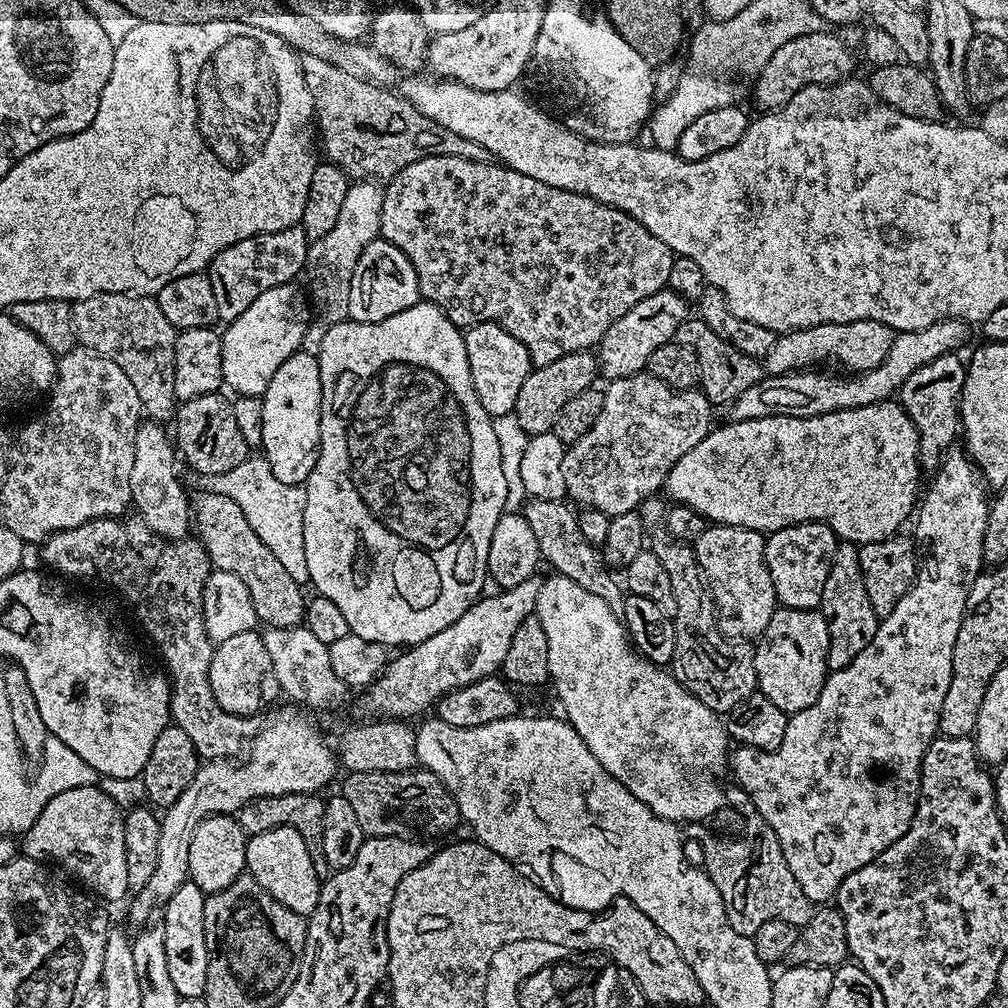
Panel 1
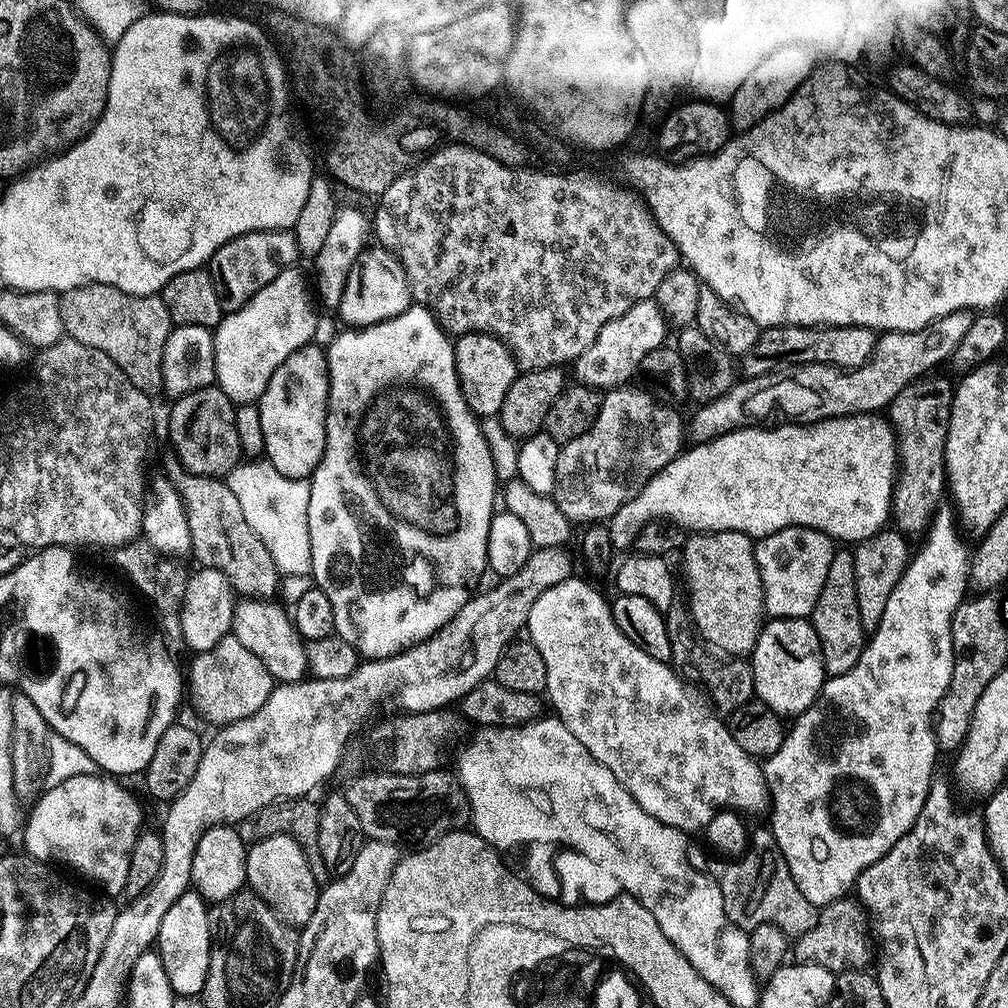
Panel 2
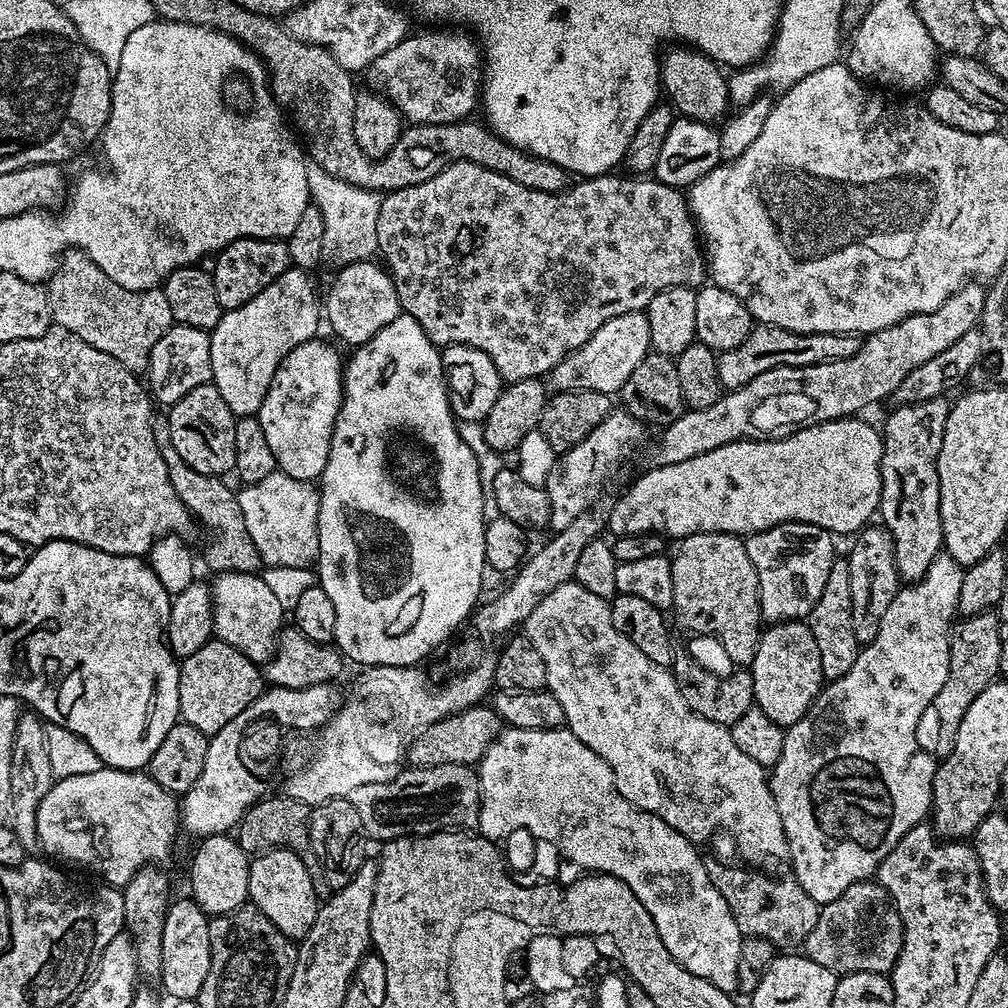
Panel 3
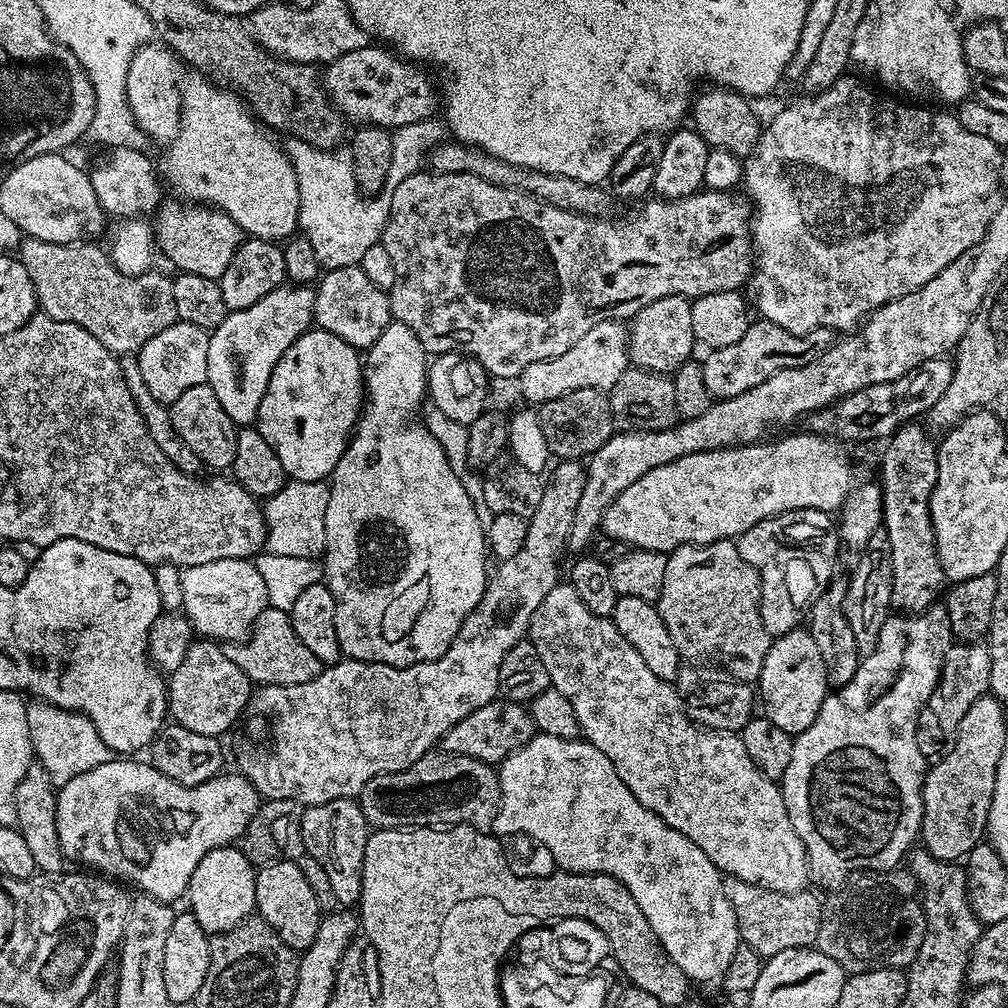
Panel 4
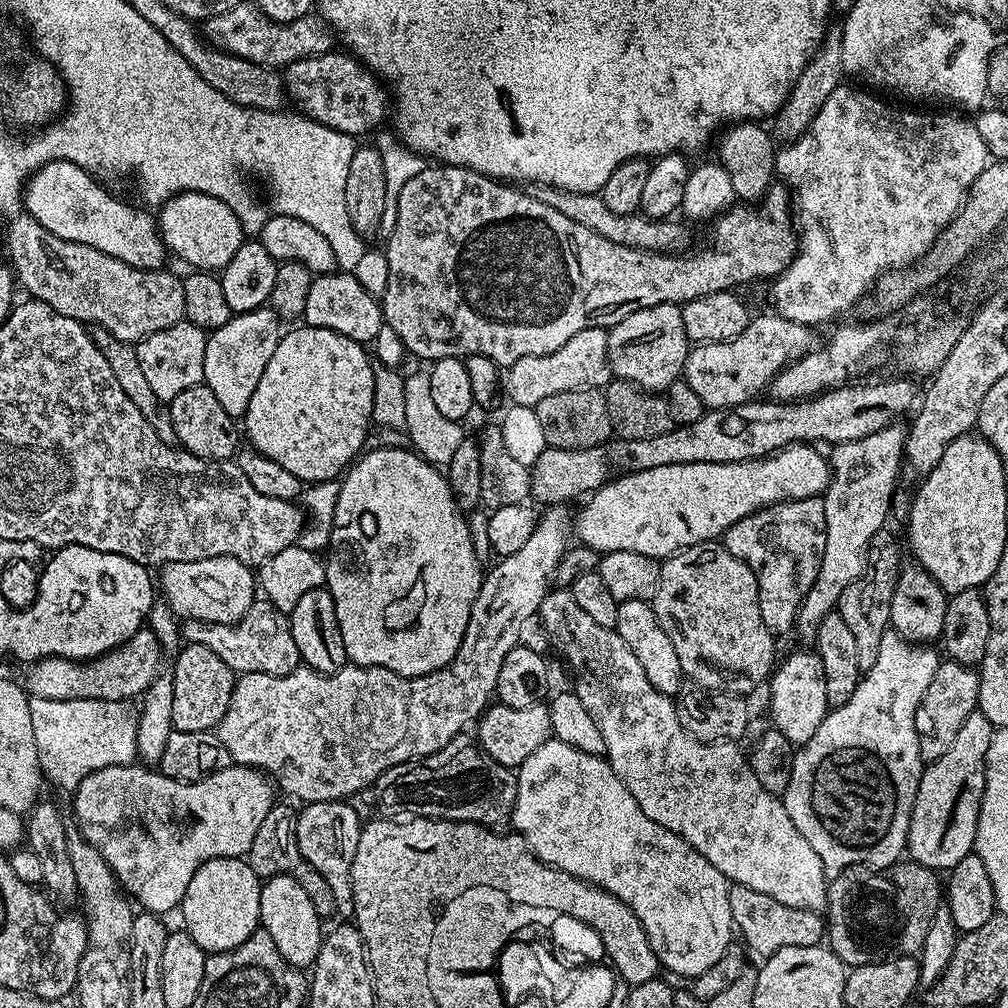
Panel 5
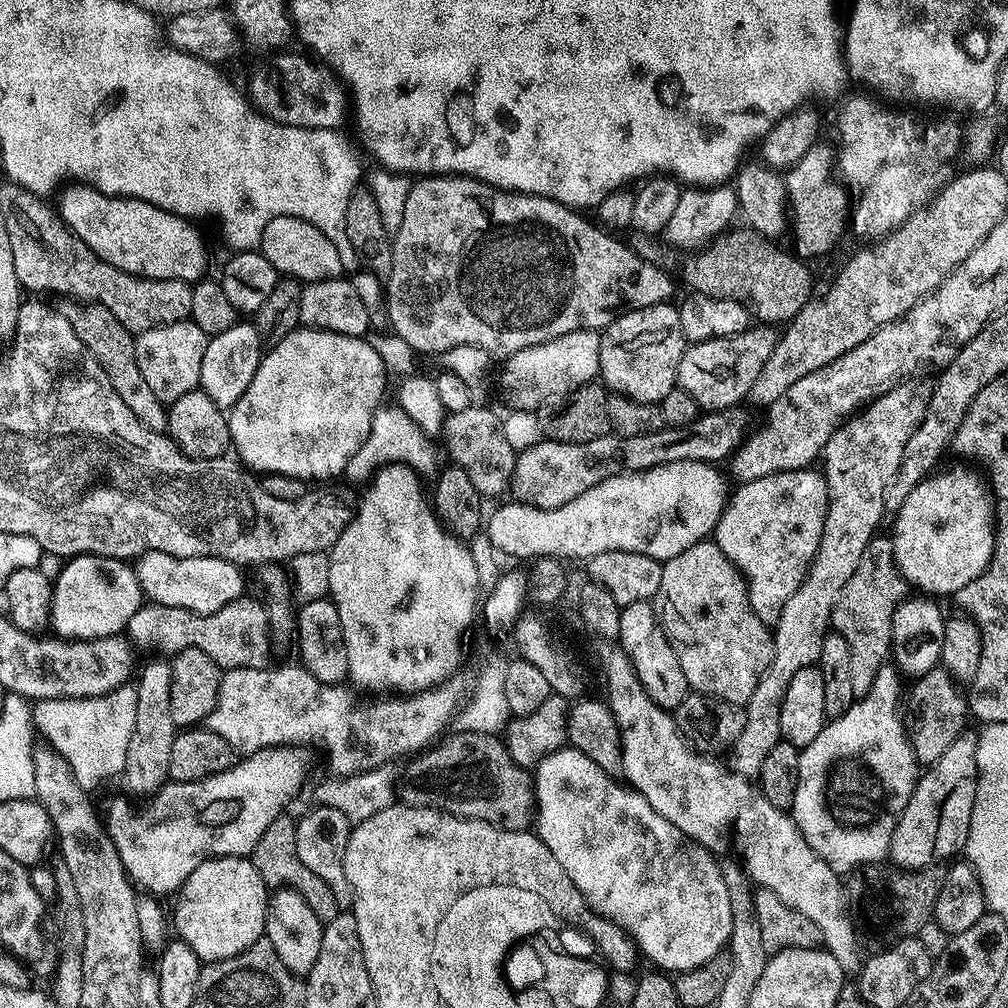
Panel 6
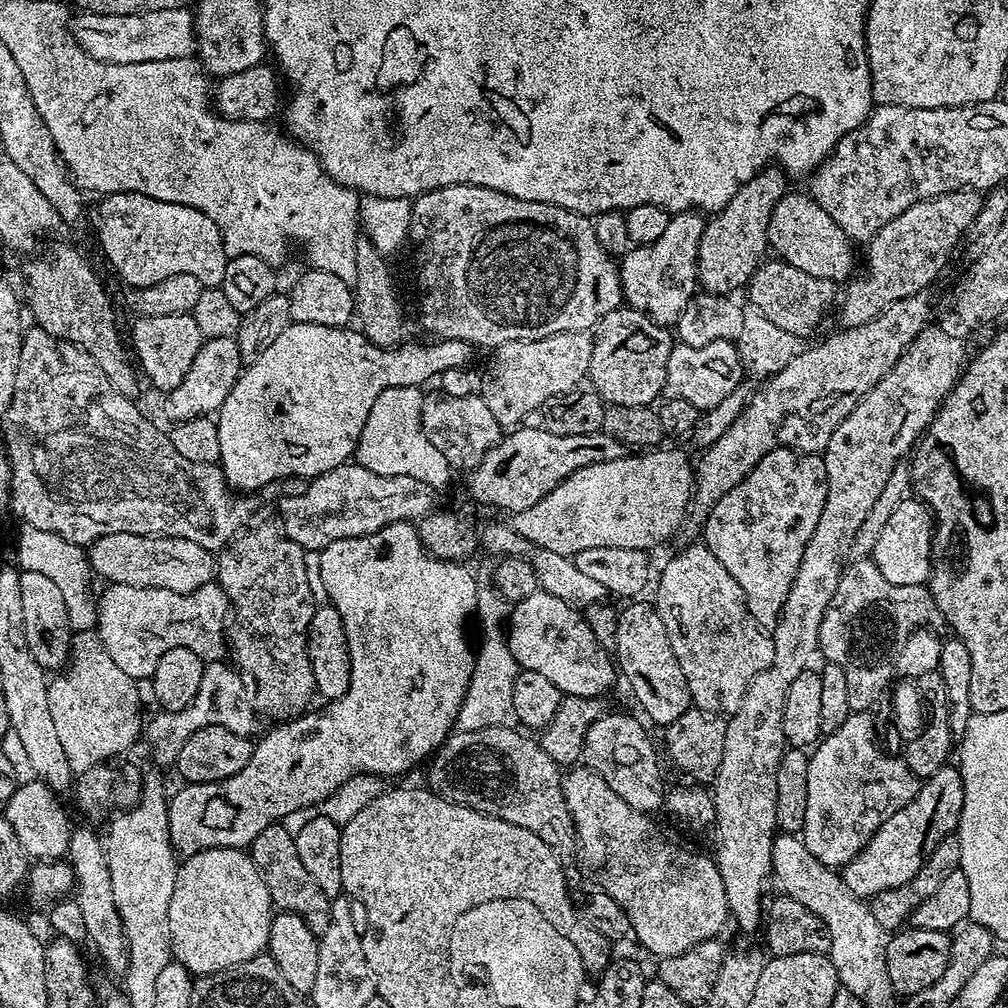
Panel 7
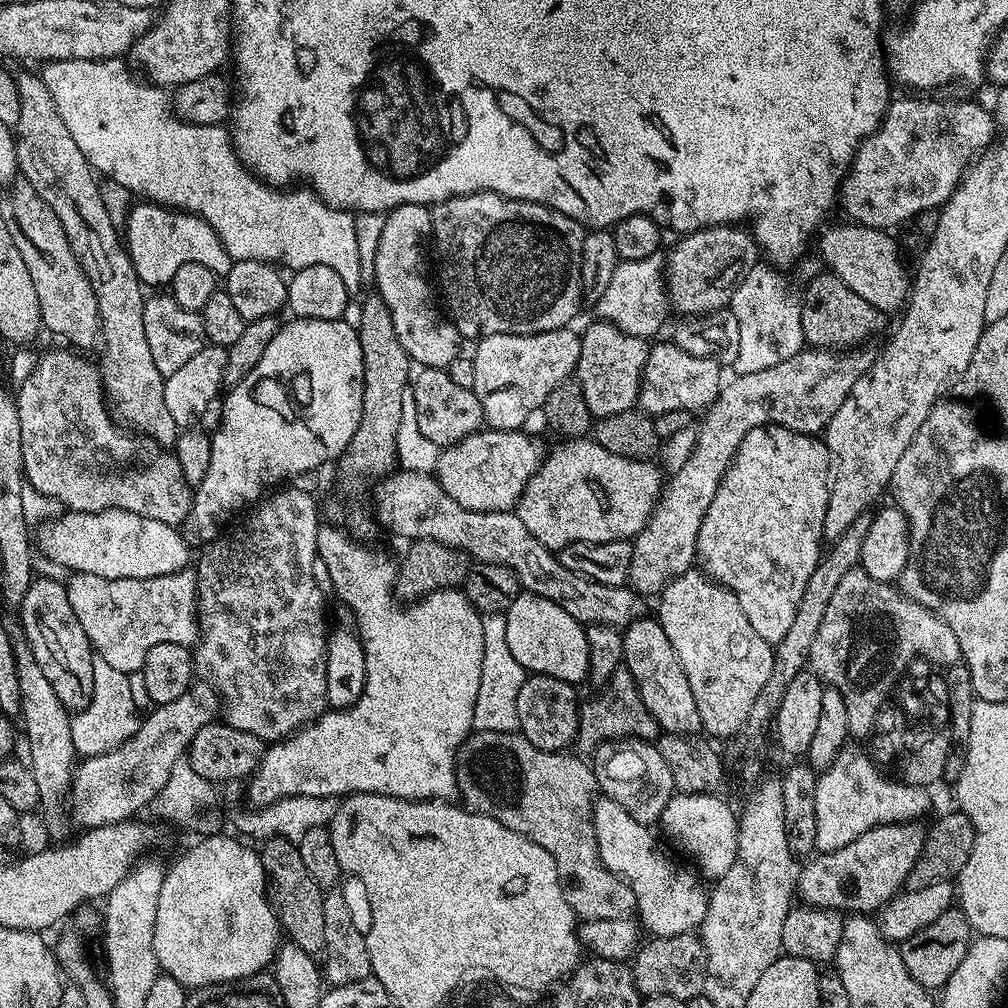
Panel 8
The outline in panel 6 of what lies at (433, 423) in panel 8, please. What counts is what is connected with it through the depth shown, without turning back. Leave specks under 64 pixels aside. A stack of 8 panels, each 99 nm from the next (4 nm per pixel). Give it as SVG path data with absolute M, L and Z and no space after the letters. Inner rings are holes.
M473 406L466 410L447 413L444 417L442 437L448 447L448 456L453 465L462 470L474 482L474 490L478 490L481 497L500 496L509 491L512 466L516 462L517 453L506 442L500 425L501 417L495 416L488 406Z

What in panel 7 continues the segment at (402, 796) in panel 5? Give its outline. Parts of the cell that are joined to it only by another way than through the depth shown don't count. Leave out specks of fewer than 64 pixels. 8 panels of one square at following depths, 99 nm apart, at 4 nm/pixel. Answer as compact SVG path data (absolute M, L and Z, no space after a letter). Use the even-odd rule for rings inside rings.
M505 726L502 728L483 728L482 730L474 730L473 732L457 732L453 731L449 735L448 739L436 749L434 755L431 757L428 768L428 781L426 781L427 787L436 795L440 796L444 800L449 800L452 804L461 804L466 806L470 810L480 812L484 816L492 816L496 820L503 820L505 823L513 823L514 826L520 826L523 830L530 830L544 841L546 846L552 848L554 854L560 858L561 861L568 862L573 859L574 853L577 849L576 846L576 830L572 822L572 815L570 810L566 806L566 800L564 798L564 776L562 775L561 765L554 762L554 758L550 758L550 754L546 754L546 750L542 750L539 743L535 739L532 740L523 731L517 730L512 726Z

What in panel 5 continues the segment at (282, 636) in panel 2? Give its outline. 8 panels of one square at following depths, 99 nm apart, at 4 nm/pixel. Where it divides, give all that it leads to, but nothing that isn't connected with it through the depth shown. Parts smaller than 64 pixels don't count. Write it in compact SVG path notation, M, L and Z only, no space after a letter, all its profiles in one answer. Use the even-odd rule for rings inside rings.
M232 556L202 558L194 562L170 562L163 565L159 572L158 588L164 591L162 599L181 621L238 624L258 596L258 581L253 569Z

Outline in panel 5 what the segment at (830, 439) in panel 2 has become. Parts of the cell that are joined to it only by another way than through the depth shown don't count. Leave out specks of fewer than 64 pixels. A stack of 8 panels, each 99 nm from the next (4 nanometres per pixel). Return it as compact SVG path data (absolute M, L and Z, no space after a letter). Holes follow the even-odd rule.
M807 443L794 444L787 448L780 449L779 452L773 452L770 456L763 456L761 460L743 460L742 462L730 462L723 464L722 462L698 462L697 464L675 464L674 466L654 466L650 470L642 470L641 472L629 472L627 474L617 475L615 478L609 479L607 483L597 488L583 501L584 509L574 516L574 536L577 541L585 548L593 548L601 554L605 552L613 552L614 550L634 550L634 554L646 554L657 558L667 558L673 556L675 552L679 552L681 548L689 548L692 544L706 544L715 541L717 538L723 537L730 526L734 526L734 522L738 522L742 518L746 518L750 514L754 514L759 508L768 508L772 504L780 504L783 500L801 500L807 496L819 497L827 492L828 481L830 479L830 464L827 459L824 460L815 452L815 447L809 446Z

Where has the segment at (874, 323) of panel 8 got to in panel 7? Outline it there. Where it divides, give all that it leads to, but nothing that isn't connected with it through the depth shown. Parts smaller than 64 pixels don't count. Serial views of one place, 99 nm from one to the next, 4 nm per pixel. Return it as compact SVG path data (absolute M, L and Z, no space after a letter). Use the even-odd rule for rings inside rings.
M768 258L761 263L746 285L747 292L748 304L753 309L799 338L810 335L823 322L832 303L838 300L837 281L814 278L779 258Z

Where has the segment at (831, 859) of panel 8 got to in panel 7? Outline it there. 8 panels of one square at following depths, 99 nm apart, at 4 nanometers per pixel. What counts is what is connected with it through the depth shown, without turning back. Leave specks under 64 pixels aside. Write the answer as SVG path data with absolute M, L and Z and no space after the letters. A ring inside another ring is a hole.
M945 766L938 770L938 774L921 783L918 794L914 794L914 798L910 798L910 802L906 802L898 814L890 814L890 818L878 826L870 842L866 842L861 852L844 865L844 885L858 897L871 898L882 890L910 882L910 878L922 870L938 842L955 833L960 825L963 801L964 786L959 767Z

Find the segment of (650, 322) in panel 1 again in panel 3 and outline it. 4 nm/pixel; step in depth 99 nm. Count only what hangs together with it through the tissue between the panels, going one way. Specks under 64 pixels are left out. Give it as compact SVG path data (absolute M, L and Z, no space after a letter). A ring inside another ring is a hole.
M631 312L630 314L618 314L618 318L610 318L598 330L594 330L592 337L583 344L578 350L568 353L563 360L557 362L552 367L550 373L550 384L552 380L553 389L556 392L576 392L582 390L594 390L595 392L607 392L609 394L619 393L620 387L634 374L638 362L647 358L652 348L650 338L650 322L644 312Z

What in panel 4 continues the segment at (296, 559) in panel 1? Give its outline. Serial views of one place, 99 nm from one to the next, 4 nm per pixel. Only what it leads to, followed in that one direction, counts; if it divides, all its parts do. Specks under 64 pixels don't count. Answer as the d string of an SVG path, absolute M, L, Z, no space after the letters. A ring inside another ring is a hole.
M289 479L278 494L267 497L263 505L268 526L266 548L274 555L291 558L319 557L326 542L326 502L330 502L329 485L323 480L306 482Z

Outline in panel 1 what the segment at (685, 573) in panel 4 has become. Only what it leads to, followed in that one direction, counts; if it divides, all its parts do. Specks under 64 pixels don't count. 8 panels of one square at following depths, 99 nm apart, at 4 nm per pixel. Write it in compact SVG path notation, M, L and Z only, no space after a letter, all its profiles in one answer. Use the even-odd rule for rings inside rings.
M729 524L710 526L704 531L694 545L696 561L712 594L713 605L721 617L732 620L732 624L744 638L759 638L772 621L778 607L774 594L774 582L770 582L770 570L764 561L765 533L755 532L749 528L739 528Z

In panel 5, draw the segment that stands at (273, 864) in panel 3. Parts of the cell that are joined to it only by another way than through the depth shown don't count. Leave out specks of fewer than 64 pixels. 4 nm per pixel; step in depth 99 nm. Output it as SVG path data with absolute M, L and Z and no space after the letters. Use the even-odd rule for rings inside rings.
M270 876L260 885L260 928L274 938L274 946L278 946L278 954L290 962L290 966L301 970L311 969L318 958L320 944L325 933L320 932L322 917L314 910L314 902L289 876Z

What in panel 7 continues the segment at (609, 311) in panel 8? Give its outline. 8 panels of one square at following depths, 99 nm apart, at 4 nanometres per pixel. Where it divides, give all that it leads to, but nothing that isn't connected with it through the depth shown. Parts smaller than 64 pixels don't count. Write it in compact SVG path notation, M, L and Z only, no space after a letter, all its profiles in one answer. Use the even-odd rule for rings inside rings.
M699 211L675 213L658 239L629 247L619 257L620 294L627 307L644 312L655 324L676 325L686 302L698 292L698 246L705 223Z

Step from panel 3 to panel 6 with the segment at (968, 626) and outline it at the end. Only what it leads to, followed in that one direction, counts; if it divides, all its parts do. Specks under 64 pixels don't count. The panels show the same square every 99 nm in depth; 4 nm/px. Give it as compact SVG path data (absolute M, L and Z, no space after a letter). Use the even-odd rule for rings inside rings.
M937 666L934 670L926 670L926 674L915 677L913 684L916 685L912 688L912 724L910 720L908 740L916 755L917 765L927 766L938 762L938 758L942 758L942 754L946 754L946 749L960 737L961 732L965 731L967 724L964 723L970 720L970 713L965 693L961 691L952 675L944 667Z

